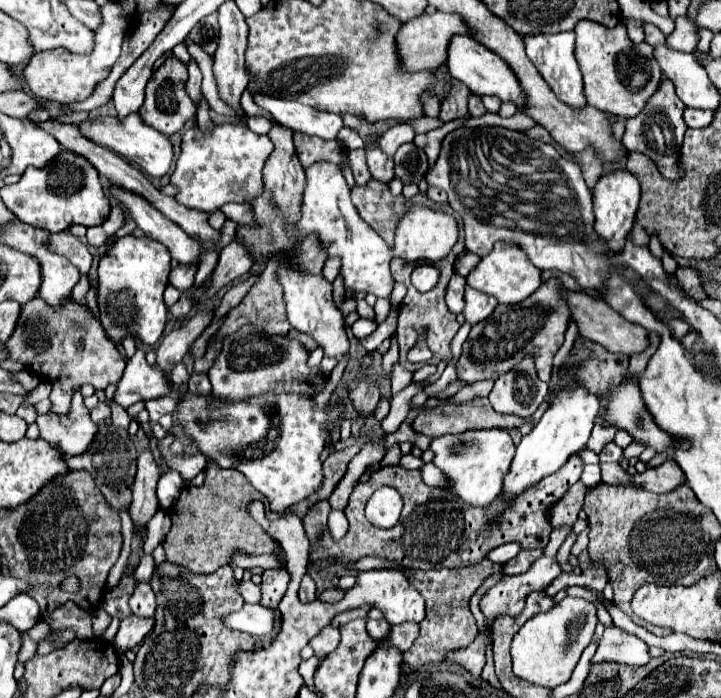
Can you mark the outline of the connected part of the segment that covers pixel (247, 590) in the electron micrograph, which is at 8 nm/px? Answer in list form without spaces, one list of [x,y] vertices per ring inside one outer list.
[[[237,581],[237,593],[245,599],[245,603],[257,603],[261,599],[261,587],[253,581]]]

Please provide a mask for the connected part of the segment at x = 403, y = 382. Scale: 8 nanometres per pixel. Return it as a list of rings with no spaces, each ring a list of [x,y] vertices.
[[[397,362],[392,370],[392,377],[391,377],[391,392],[392,394],[396,394],[401,389],[409,385],[412,381],[413,374],[400,366]]]

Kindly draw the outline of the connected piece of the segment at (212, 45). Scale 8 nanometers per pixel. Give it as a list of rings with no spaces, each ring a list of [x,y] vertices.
[[[217,13],[201,19],[201,23],[197,23],[197,27],[193,27],[193,31],[189,33],[189,37],[199,43],[203,47],[205,53],[213,55],[217,51],[217,43],[219,43],[219,23],[217,23]]]

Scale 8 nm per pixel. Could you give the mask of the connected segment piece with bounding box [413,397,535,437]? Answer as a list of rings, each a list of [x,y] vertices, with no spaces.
[[[475,397],[471,399],[469,403],[453,403],[453,401],[445,401],[443,405],[435,407],[435,409],[427,409],[423,413],[419,413],[415,417],[415,425],[413,429],[417,433],[423,433],[427,437],[441,437],[441,435],[447,435],[447,433],[463,433],[463,431],[471,431],[471,429],[521,429],[523,433],[531,431],[535,423],[531,419],[517,419],[515,415],[497,415],[489,403],[489,399],[485,397]]]

